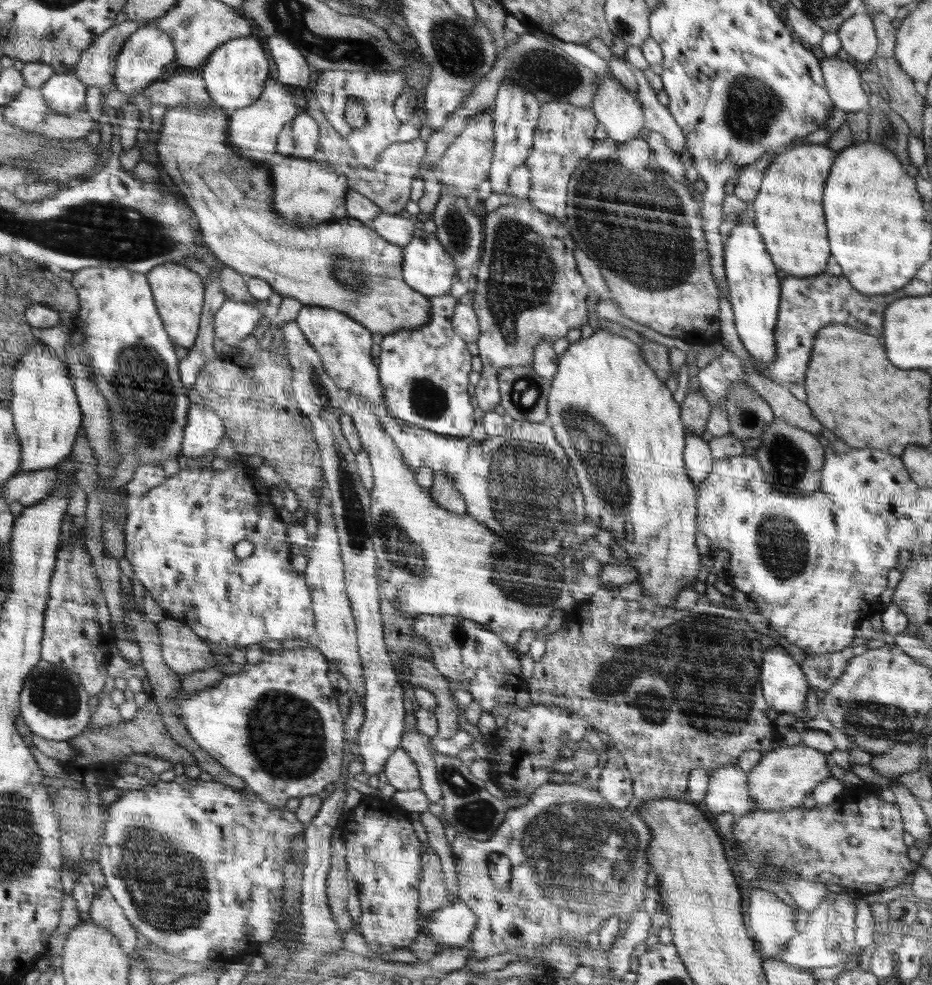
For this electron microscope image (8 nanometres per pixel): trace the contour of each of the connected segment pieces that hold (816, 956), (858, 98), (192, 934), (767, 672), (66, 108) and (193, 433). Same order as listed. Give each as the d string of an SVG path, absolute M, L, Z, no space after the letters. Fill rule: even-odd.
M829 892L816 910L804 916L802 931L786 943L776 958L799 969L838 966L851 956L854 949L854 931L856 931L856 908L854 899L846 893L836 895Z
M836 56L824 57L821 61L823 62L824 78L828 94L831 95L833 102L836 103L837 107L840 107L840 110L854 112L869 107L869 91L863 80L860 79L860 66L851 65L848 61L843 61Z
M183 775L181 777L174 777L174 779L169 782L166 781L158 781L153 785L146 786L141 790L125 790L122 795L118 798L118 800L114 801L108 807L107 812L107 822L106 825L103 826L103 838L102 838L102 848L99 850L99 859L98 864L100 864L100 868L102 868L102 873L104 873L104 877L106 877L106 889L111 892L116 900L118 900L118 904L123 908L123 912L127 915L127 918L133 923L135 931L144 935L148 941L150 940L152 944L158 946L159 948L164 949L166 952L173 954L176 958L181 958L182 960L188 960L190 962L203 963L209 961L214 963L216 961L220 961L222 963L232 963L243 960L246 957L252 957L254 955L259 954L260 945L264 942L268 942L274 938L275 934L278 932L280 925L280 914L282 914L282 904L284 904L282 894L284 887L284 865L292 864L292 853L290 850L293 846L292 838L297 834L302 834L304 832L304 824L300 822L297 816L294 814L294 811L288 808L279 809L275 806L272 806L269 802L266 802L264 799L261 799L258 795L254 796L252 792L250 794L244 794L244 792L236 792L234 788L230 788L230 786L225 785L224 783L218 781L201 781L198 778L188 778ZM194 862L198 864L196 868L200 870L198 874L196 874L196 890L194 890ZM160 894L170 894L170 904L168 902L164 902L162 900L162 896Z
M784 648L764 653L763 691L768 706L779 713L804 711L808 684L800 666Z
M72 71L56 73L41 86L48 106L59 113L75 113L85 108L87 86Z
M191 404L188 424L183 436L181 456L202 456L211 453L224 438L223 420L206 406Z

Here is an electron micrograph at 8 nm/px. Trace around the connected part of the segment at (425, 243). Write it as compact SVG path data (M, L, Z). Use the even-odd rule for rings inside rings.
M416 229L412 240L403 247L403 250L403 277L412 288L428 297L441 296L450 292L457 266L455 265L455 260L439 241L436 234Z

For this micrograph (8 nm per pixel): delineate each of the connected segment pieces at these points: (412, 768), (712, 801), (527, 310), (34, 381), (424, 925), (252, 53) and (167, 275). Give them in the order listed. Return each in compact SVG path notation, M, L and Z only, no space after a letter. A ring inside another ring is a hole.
M401 746L388 757L383 769L388 782L397 791L407 790L410 794L413 794L421 788L418 765Z
M737 764L710 771L704 804L714 815L731 812L736 818L758 810L749 793L747 773Z
M514 196L507 197L508 203L502 203L500 208L493 210L490 213L485 213L484 216L484 226L486 227L486 240L484 241L483 257L480 259L478 266L476 266L476 288L472 292L474 296L474 301L472 302L473 309L477 314L477 319L479 320L479 339L477 340L477 345L479 348L479 356L481 358L483 367L481 371L481 377L478 384L476 384L476 396L477 406L486 412L494 411L496 405L500 403L500 398L502 396L499 394L498 378L499 371L513 366L531 366L534 354L535 346L539 345L540 341L546 339L547 341L555 342L558 336L566 336L566 332L572 330L572 328L580 329L584 323L588 323L588 310L586 310L586 280L582 280L580 276L580 270L576 270L576 258L574 254L575 250L575 239L572 238L571 234L568 234L568 226L565 226L559 221L559 219L554 218L552 215L544 214L543 211L537 209L528 198L518 199Z
M34 341L28 350L15 366L12 377L15 397L9 403L20 438L22 458L18 472L54 469L60 465L72 453L83 419L78 396L62 362L48 345L40 341Z
M456 898L440 910L436 910L428 918L422 916L420 932L428 931L432 941L441 948L467 947L472 934L476 930L475 912L468 904Z
M253 33L248 38L232 40L221 45L211 57L207 58L207 62L203 64L202 76L210 98L216 106L232 112L254 104L262 96L264 82L269 79L270 74L268 56L260 44L262 39Z
M164 263L155 266L147 273L158 314L161 314L164 326L167 327L168 334L171 335L171 341L189 349L195 344L199 326L202 324L202 302L205 302L205 294L200 276L178 263Z

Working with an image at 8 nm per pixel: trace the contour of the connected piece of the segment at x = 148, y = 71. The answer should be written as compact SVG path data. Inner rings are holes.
M153 23L141 25L141 28L124 42L124 47L116 58L116 70L113 74L116 91L134 95L135 92L147 88L154 82L154 78L162 74L164 66L174 60L174 46L171 35L156 28Z

